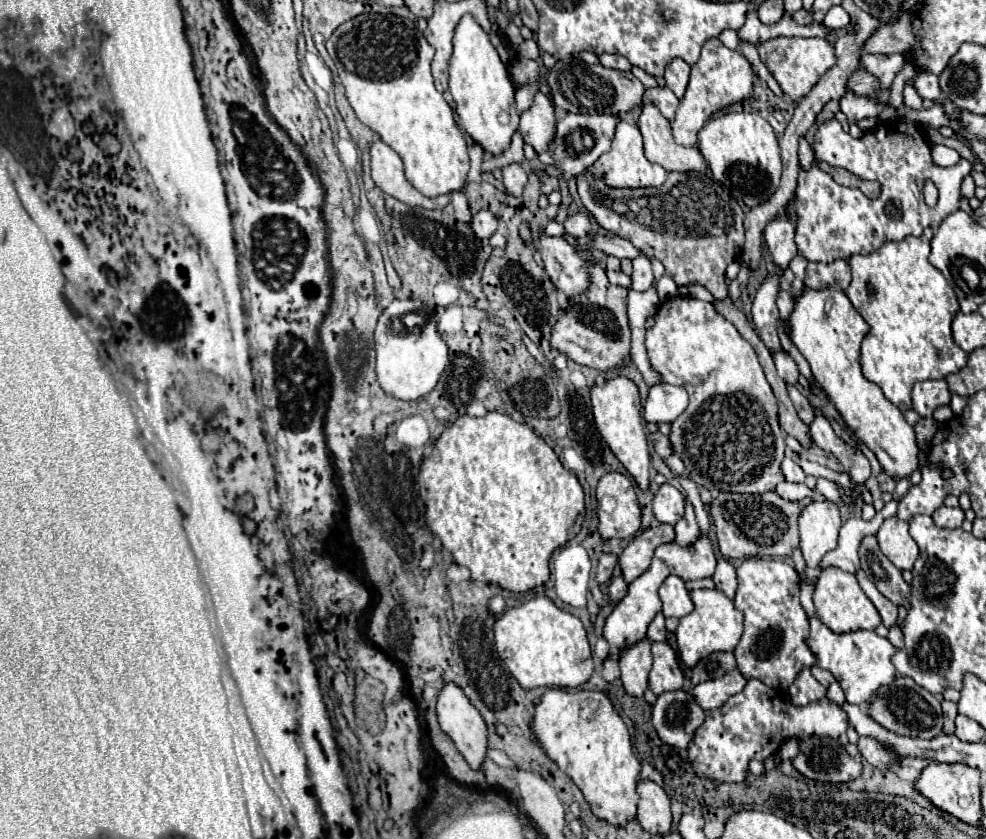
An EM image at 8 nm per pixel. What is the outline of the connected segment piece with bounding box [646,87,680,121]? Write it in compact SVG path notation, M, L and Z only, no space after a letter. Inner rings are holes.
M652 87L652 89L646 89L646 97L660 109L660 113L668 121L672 121L674 113L676 113L676 105L680 101L678 101L678 97L668 87Z

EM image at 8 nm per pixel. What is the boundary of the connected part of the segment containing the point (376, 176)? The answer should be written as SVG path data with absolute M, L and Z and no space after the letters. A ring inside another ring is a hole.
M374 139L370 145L370 167L376 187L380 187L386 195L396 197L406 205L424 205L424 209L442 209L444 205L450 203L450 195L428 199L420 191L416 191L404 177L404 163L400 155L386 143L382 143L382 139Z

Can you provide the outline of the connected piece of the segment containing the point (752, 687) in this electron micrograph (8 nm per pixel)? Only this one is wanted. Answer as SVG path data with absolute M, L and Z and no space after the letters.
M750 679L742 693L732 695L714 711L706 711L704 723L696 729L688 745L688 761L698 777L718 783L742 783L748 775L748 763L776 755L786 739L828 737L838 741L846 729L848 717L844 709L828 697L798 707L790 703L782 691L770 689L760 679Z

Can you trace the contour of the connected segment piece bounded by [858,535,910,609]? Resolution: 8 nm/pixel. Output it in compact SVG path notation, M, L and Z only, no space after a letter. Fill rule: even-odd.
M868 535L860 543L860 567L872 577L874 585L888 597L894 605L904 605L908 609L910 585L902 579L902 573L892 565L892 561L880 551L878 539Z

